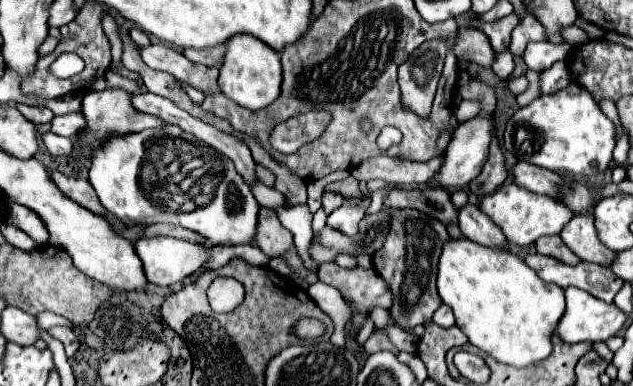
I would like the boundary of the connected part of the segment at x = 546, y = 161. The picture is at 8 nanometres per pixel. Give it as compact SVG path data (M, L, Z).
M572 82L556 94L538 96L532 104L518 108L506 124L504 148L518 160L526 160L546 170L594 176L608 168L616 146L616 126L602 114L592 94Z

